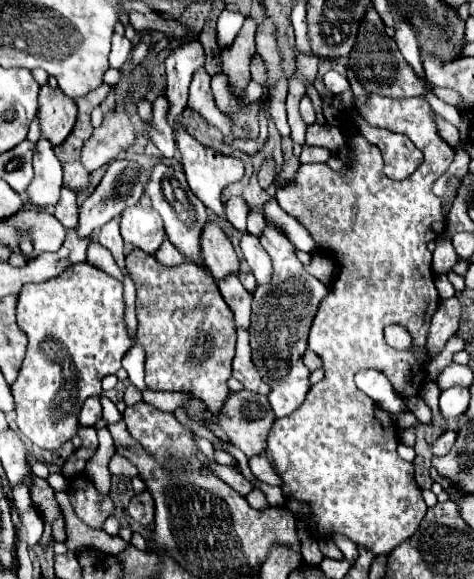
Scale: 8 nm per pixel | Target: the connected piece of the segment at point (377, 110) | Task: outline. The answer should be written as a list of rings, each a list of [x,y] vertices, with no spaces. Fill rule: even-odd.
[[[367,94],[365,102],[353,96],[353,108],[371,126],[407,134],[413,144],[419,144],[425,160],[405,182],[395,182],[383,172],[381,152],[361,136],[353,122],[347,122],[343,124],[343,130],[347,132],[347,146],[355,158],[353,164],[345,166],[341,172],[327,170],[327,164],[301,164],[295,176],[277,190],[275,198],[279,206],[305,226],[319,252],[333,254],[333,258],[339,262],[339,272],[329,290],[329,296],[325,296],[317,308],[317,316],[313,318],[307,340],[307,348],[313,350],[323,362],[325,378],[307,392],[305,402],[291,416],[275,420],[267,436],[267,454],[271,456],[275,472],[283,480],[281,490],[285,500],[299,500],[309,506],[307,524],[315,538],[341,534],[353,540],[357,546],[371,550],[373,556],[387,556],[397,544],[413,536],[421,518],[425,516],[427,506],[419,496],[419,488],[415,486],[413,464],[405,462],[397,454],[399,438],[389,412],[377,408],[369,396],[359,392],[353,376],[359,368],[377,368],[389,378],[393,390],[401,398],[417,396],[421,384],[425,382],[429,324],[439,306],[427,242],[437,240],[445,232],[447,220],[443,204],[439,204],[439,198],[431,194],[431,184],[449,168],[455,152],[439,136],[435,112],[425,98],[385,98],[379,94]],[[387,324],[405,326],[413,338],[411,348],[393,350],[383,340],[383,328]]]

